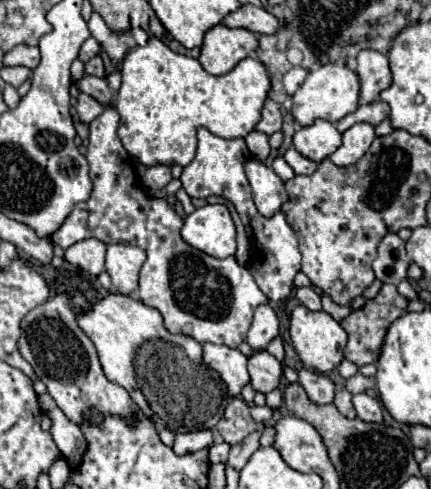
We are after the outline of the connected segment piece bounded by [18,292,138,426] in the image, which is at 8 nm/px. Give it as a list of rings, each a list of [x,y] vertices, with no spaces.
[[[60,292],[48,302],[36,306],[22,320],[22,336],[18,340],[20,354],[30,362],[38,378],[48,386],[48,394],[74,424],[82,426],[86,420],[100,426],[108,416],[132,422],[138,410],[130,394],[104,376],[92,340],[78,326],[78,314],[90,310],[90,298],[84,292]]]

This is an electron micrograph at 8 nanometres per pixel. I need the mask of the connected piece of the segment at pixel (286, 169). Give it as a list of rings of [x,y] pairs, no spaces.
[[[278,156],[274,162],[272,162],[272,170],[286,182],[286,180],[290,180],[290,178],[294,178],[294,170],[286,164],[286,160],[282,158],[282,156]]]

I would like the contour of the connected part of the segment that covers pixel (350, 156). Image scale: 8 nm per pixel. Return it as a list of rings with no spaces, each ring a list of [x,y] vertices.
[[[364,122],[362,124],[354,124],[350,130],[344,132],[344,142],[330,156],[330,160],[336,166],[350,166],[350,164],[360,160],[368,152],[368,148],[370,148],[374,138],[376,138],[376,134],[374,134],[374,126],[372,124],[364,124]]]

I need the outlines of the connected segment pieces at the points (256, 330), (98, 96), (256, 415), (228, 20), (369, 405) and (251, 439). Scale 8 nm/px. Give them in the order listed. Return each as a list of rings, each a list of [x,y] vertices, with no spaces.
[[[268,303],[258,306],[254,312],[254,322],[250,326],[246,342],[254,350],[266,350],[270,340],[274,340],[278,334],[280,334],[280,324],[278,324],[276,312]]]
[[[84,76],[78,82],[78,88],[86,94],[90,94],[94,100],[98,100],[102,106],[114,106],[114,96],[106,84],[104,78],[98,76]]]
[[[252,406],[252,418],[260,424],[268,422],[274,416],[274,410],[270,406]]]
[[[242,4],[238,10],[224,16],[222,24],[228,28],[244,28],[254,34],[274,34],[278,30],[278,20],[264,8],[252,4]]]
[[[362,392],[362,394],[356,394],[356,396],[352,398],[352,402],[354,402],[356,414],[358,414],[360,420],[364,420],[364,422],[378,422],[378,424],[384,422],[384,418],[382,418],[382,408],[380,408],[378,400],[374,400],[374,398],[370,398],[368,394]]]
[[[256,430],[252,436],[248,436],[242,444],[232,446],[232,450],[230,450],[230,458],[228,458],[226,464],[232,466],[234,470],[242,470],[244,464],[248,462],[248,456],[252,456],[252,452],[256,450],[258,438],[260,438],[260,430]]]

